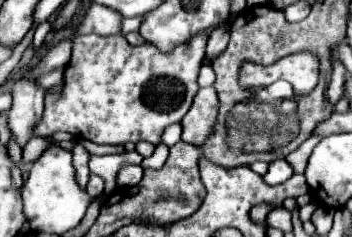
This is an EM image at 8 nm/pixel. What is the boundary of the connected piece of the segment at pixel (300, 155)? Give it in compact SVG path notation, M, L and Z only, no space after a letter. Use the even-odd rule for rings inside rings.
M308 138L298 150L294 150L292 154L286 156L286 160L290 162L290 166L294 168L296 174L302 174L302 172L306 170L306 162L308 162L308 158L310 158L314 146L316 146L320 140L322 140L322 138Z

